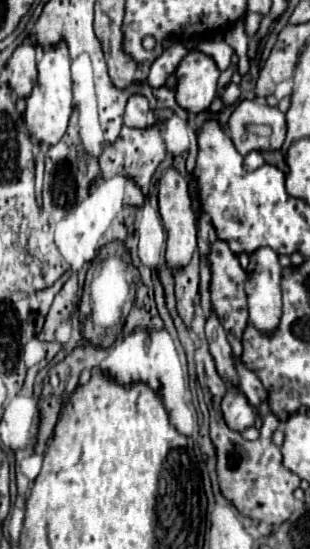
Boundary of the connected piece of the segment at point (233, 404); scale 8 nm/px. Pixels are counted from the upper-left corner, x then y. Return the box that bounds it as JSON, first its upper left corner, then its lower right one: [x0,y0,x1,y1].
[222,384,256,432]

